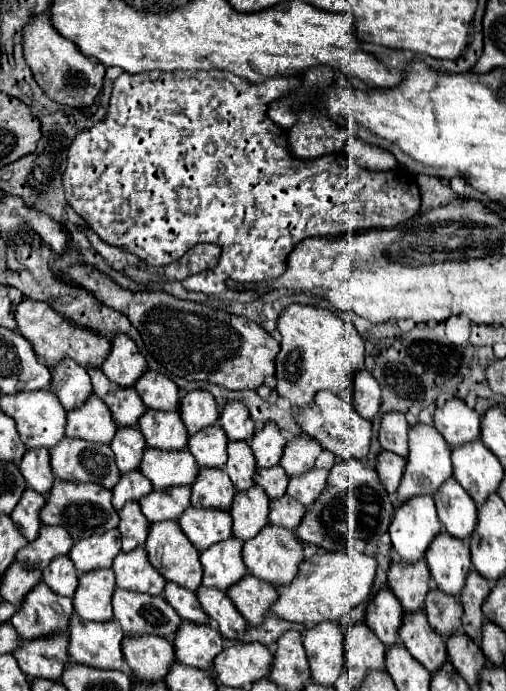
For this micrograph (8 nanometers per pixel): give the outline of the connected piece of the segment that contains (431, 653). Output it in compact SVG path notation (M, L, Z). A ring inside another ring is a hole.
M423 610L405 614L403 626L399 628L399 640L431 674L435 674L447 662L445 642L439 638L439 634L435 634L435 630L431 630Z

